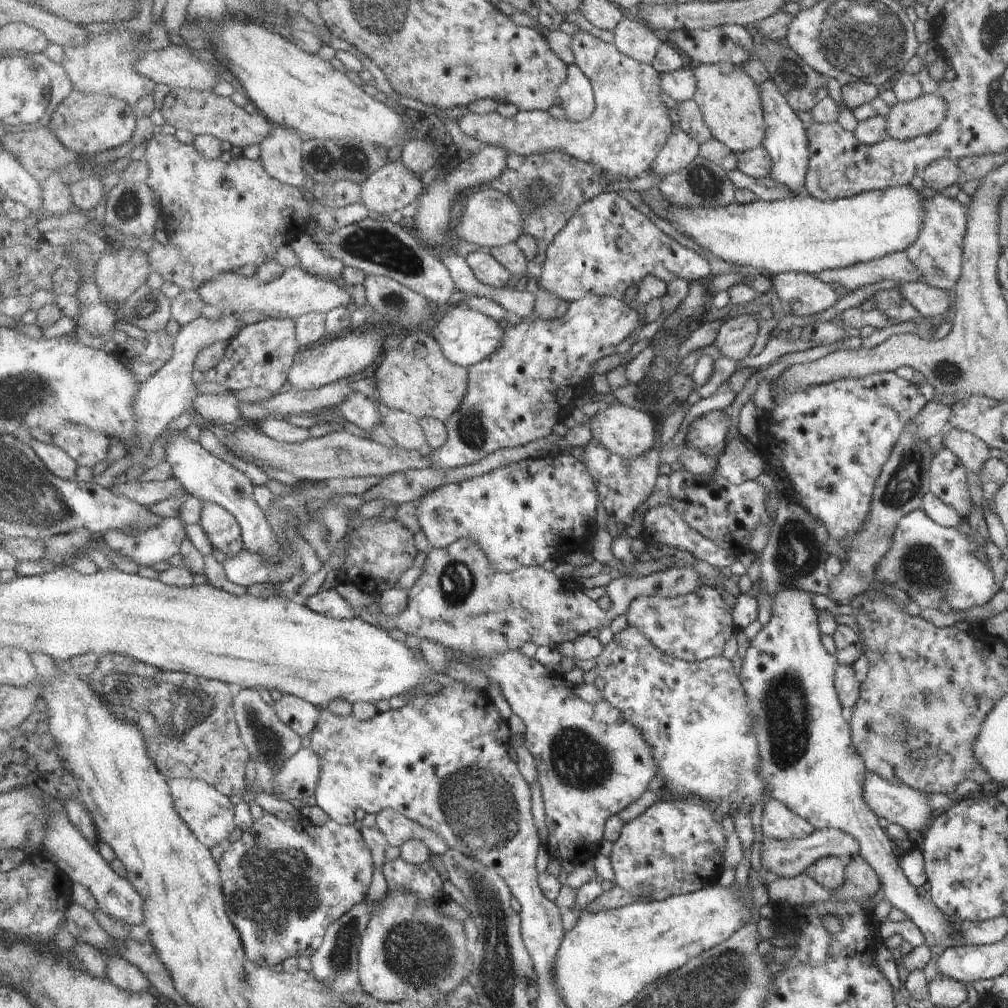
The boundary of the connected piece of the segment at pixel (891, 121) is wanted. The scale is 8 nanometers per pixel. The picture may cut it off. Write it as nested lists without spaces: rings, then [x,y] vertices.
[[[922,94],[912,102],[898,102],[885,119],[888,139],[905,142],[934,132],[945,117],[948,106],[934,94]]]

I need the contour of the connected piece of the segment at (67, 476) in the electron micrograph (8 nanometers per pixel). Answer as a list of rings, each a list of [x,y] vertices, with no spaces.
[[[30,439],[27,443],[41,458],[41,461],[56,474],[67,481],[77,481],[77,468],[79,464],[64,449],[53,442],[45,444],[39,440]]]

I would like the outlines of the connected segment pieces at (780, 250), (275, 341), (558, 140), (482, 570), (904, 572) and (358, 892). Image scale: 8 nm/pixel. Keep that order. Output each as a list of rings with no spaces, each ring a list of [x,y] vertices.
[[[910,184],[890,187],[886,190],[876,189],[871,191],[861,191],[859,194],[849,198],[825,201],[819,201],[818,199],[812,198],[811,196],[803,193],[784,200],[758,200],[752,204],[737,204],[737,202],[731,202],[731,204],[727,204],[727,206],[713,206],[713,208],[703,208],[703,206],[701,206],[701,208],[677,208],[677,206],[675,206],[675,204],[671,204],[665,196],[661,196],[661,200],[663,200],[668,206],[665,211],[667,212],[667,217],[663,218],[663,220],[669,222],[675,230],[678,230],[681,234],[692,239],[694,243],[699,245],[699,247],[709,251],[712,255],[720,258],[722,261],[738,264],[744,269],[744,271],[761,273],[769,277],[789,272],[813,275],[818,274],[820,271],[841,269],[842,267],[865,263],[889,255],[893,252],[903,251],[914,241],[914,238],[918,234],[918,230],[921,230],[921,218],[923,218],[921,204],[925,202],[925,198],[923,198],[915,188],[912,188]]]
[[[295,318],[266,319],[243,327],[236,339],[228,342],[223,361],[204,374],[206,382],[217,382],[227,389],[237,392],[250,387],[262,387],[273,394],[285,386],[287,380],[281,380],[281,362],[291,364],[295,354],[301,352],[298,339],[295,338]]]
[[[579,29],[572,36],[572,52],[576,59],[574,64],[590,79],[594,96],[599,98],[599,105],[589,119],[584,122],[559,121],[547,111],[520,111],[513,118],[507,119],[498,113],[481,115],[469,110],[469,113],[457,122],[461,132],[483,144],[503,146],[509,153],[525,158],[533,154],[565,150],[567,154],[575,156],[578,160],[601,166],[601,169],[615,177],[621,175],[628,180],[643,177],[651,172],[657,156],[661,154],[661,150],[665,148],[669,136],[672,136],[677,126],[675,113],[661,102],[660,94],[665,93],[665,90],[660,73],[653,69],[652,65],[636,62],[633,58],[625,56],[613,43],[607,44],[585,30]]]
[[[470,537],[457,540],[445,549],[434,549],[427,552],[425,564],[419,580],[411,589],[411,603],[399,616],[389,617],[384,613],[378,614],[378,621],[387,631],[399,630],[402,633],[412,634],[421,639],[427,639],[433,643],[439,643],[447,649],[461,650],[470,656],[499,656],[507,650],[519,650],[525,644],[533,642],[539,647],[558,647],[563,642],[575,643],[589,630],[601,630],[611,626],[614,617],[627,615],[631,604],[642,595],[683,596],[697,590],[701,585],[698,573],[689,565],[678,568],[668,568],[664,571],[652,573],[649,576],[635,578],[621,575],[620,579],[613,583],[610,594],[613,600],[612,609],[607,612],[601,610],[601,606],[591,597],[587,596],[581,581],[571,578],[563,580],[557,578],[553,572],[547,572],[540,565],[535,567],[522,567],[507,573],[496,569],[488,554]]]
[[[920,509],[905,514],[895,526],[887,552],[885,565],[873,566],[873,586],[893,586],[905,594],[909,601],[915,602],[920,609],[939,610],[941,602],[949,606],[951,611],[967,610],[974,606],[983,606],[1001,590],[1001,584],[994,581],[989,564],[977,557],[982,548],[971,538],[963,536],[957,528],[944,528],[932,522]]]
[[[264,812],[263,816],[242,834],[242,837],[236,842],[228,844],[224,849],[220,860],[218,861],[221,872],[222,888],[224,889],[224,898],[229,919],[233,922],[233,926],[240,933],[241,940],[244,941],[244,948],[248,959],[253,960],[257,966],[277,966],[283,964],[289,958],[300,958],[307,956],[313,958],[313,954],[324,944],[325,936],[328,935],[328,929],[332,927],[337,920],[340,920],[345,914],[348,914],[357,904],[367,900],[367,890],[371,886],[373,878],[373,854],[369,850],[369,846],[363,840],[363,834],[353,826],[351,820],[347,825],[341,825],[330,819],[322,826],[315,826],[309,818],[300,816],[298,820],[281,816],[278,813],[268,814]]]

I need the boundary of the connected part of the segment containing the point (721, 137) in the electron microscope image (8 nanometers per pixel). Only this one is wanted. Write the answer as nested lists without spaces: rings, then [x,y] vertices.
[[[729,62],[693,65],[697,80],[694,102],[701,112],[711,139],[717,140],[734,154],[758,147],[764,138],[765,124],[755,83],[741,65]]]

